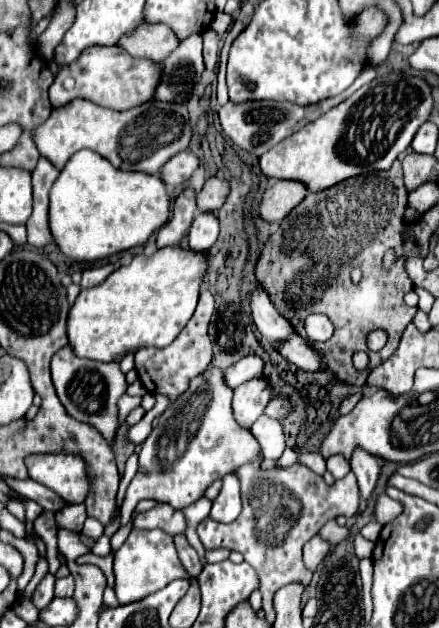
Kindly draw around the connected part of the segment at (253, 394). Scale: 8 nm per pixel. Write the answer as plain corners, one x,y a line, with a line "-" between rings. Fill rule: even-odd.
262,376
240,384
234,390
234,400
232,400
236,422
242,428
250,428
262,416
262,410
266,408
270,396
272,396
272,384

